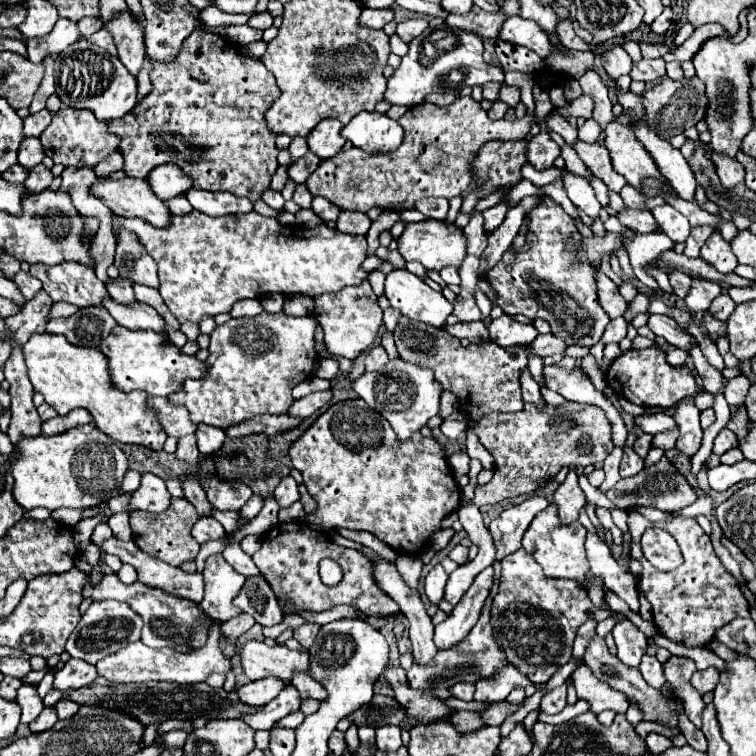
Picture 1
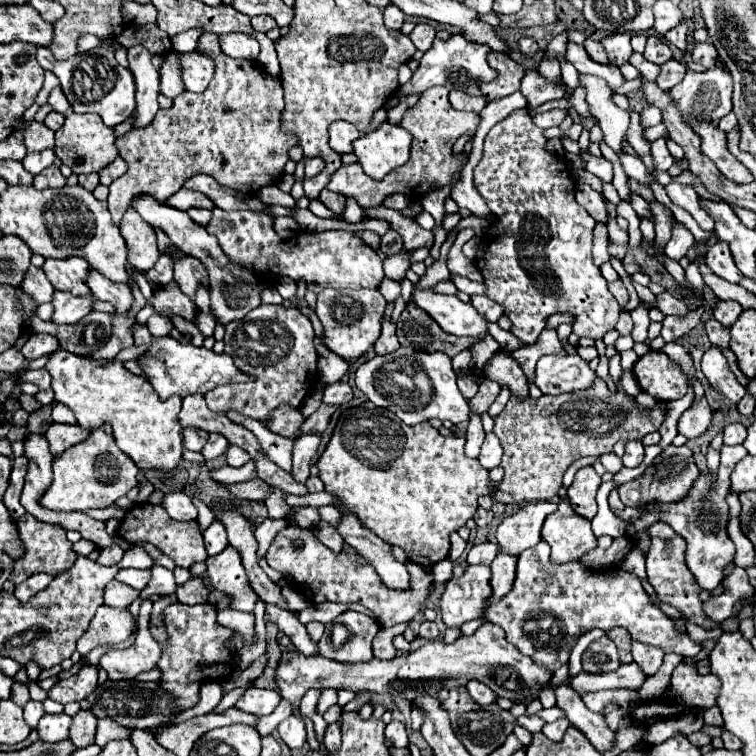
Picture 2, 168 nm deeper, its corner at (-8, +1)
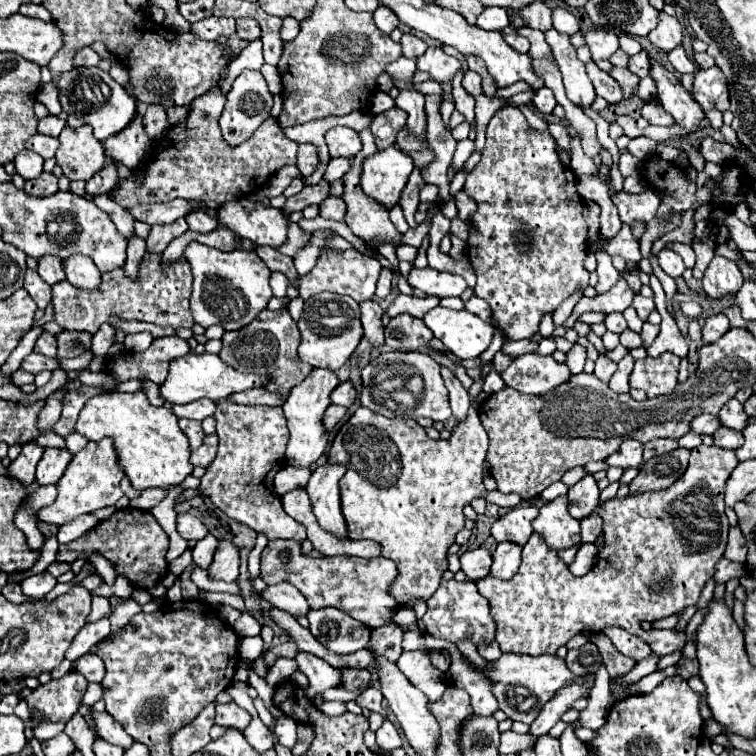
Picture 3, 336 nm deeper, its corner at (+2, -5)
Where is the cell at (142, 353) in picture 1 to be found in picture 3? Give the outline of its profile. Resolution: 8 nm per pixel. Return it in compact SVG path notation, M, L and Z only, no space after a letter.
M193 337L188 340L188 343L191 351L170 364L168 378L160 386L160 394L164 396L164 400L174 402L174 404L188 404L188 402L194 402L200 398L220 400L220 398L228 398L234 392L242 392L242 390L250 390L250 388L258 388L258 386L268 384L268 376L242 374L242 372L234 370L232 366L228 366L226 362L222 362L222 358L218 354L208 354L208 352L194 354L193 350L198 342Z

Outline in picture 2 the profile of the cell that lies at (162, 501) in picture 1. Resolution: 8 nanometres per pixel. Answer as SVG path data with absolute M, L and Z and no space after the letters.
M166 492L160 506L170 514L170 518L180 520L180 522L194 520L198 516L190 496L184 494L184 492Z

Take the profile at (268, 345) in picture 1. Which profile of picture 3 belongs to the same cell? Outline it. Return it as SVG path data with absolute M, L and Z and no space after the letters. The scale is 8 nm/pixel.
M288 310L260 312L260 316L246 328L238 332L226 332L222 338L222 344L224 348L220 352L220 358L226 364L234 366L240 372L254 372L254 374L270 376L272 382L266 388L270 392L280 392L282 396L288 396L288 392L312 372L312 366L300 362L298 358L300 332Z

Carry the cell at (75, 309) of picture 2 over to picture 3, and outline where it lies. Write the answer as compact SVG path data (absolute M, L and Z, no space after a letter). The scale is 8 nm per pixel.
M146 254L140 262L136 278L126 276L124 268L116 268L112 272L102 274L102 284L96 292L88 292L68 284L66 280L52 286L52 304L54 304L54 320L64 330L78 332L98 332L98 328L108 322L110 316L120 320L138 320L152 322L158 326L172 328L192 328L194 320L188 308L190 292L192 292L192 272L188 268L188 260L180 258L172 262L170 268L162 268L162 254Z

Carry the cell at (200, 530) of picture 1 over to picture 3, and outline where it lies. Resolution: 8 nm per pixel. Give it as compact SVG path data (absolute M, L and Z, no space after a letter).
M208 534L202 540L198 540L196 546L192 548L192 560L194 560L194 564L200 566L200 568L208 568L212 564L216 546L218 546L218 540L212 534Z

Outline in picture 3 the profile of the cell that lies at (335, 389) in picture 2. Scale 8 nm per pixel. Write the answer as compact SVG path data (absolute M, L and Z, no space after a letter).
M342 382L334 392L332 392L332 404L340 404L340 406L352 406L352 402L356 400L356 390L354 384Z

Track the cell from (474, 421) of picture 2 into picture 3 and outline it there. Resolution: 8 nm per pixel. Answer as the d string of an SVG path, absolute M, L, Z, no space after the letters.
M442 366L442 378L446 382L446 388L450 392L450 404L452 404L452 414L458 418L458 420L464 420L466 418L466 412L468 412L468 406L470 406L470 396L468 392L462 388L460 380L446 368Z

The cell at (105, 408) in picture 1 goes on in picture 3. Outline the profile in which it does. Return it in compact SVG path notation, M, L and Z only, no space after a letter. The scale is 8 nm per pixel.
M108 392L90 398L80 412L76 432L94 442L102 438L112 438L120 464L130 478L134 490L138 492L146 488L168 488L182 484L184 478L190 476L194 470L194 466L190 464L192 450L188 438L178 426L178 418L166 406L152 406L144 392Z

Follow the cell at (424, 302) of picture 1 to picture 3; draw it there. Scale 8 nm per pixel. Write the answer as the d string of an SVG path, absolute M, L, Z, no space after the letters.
M436 306L422 320L458 358L478 358L490 346L494 336L492 324L472 316L466 310L456 312Z

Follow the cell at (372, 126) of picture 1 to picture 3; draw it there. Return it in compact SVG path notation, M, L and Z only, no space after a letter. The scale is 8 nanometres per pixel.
M390 146L388 150L378 150L364 160L362 190L368 198L390 210L400 202L400 194L412 170L412 158L400 148Z

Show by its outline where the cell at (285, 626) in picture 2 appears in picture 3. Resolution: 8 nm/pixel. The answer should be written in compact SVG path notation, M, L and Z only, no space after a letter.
M300 652L296 656L296 662L298 662L298 668L310 680L310 686L306 690L310 700L314 700L314 694L318 694L318 692L324 692L328 688L338 688L340 686L340 670L332 668L330 664L326 664L318 656L312 656L308 652Z

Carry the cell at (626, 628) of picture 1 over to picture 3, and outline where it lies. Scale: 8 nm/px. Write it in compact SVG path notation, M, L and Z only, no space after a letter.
M570 684L570 686L562 688L562 690L542 708L540 716L532 722L528 734L532 734L534 742L536 742L540 736L548 734L548 730L560 720L560 716L570 708L570 704L572 704L574 700L586 698L586 696L588 696L588 692L586 692L586 688L580 686L580 684Z

